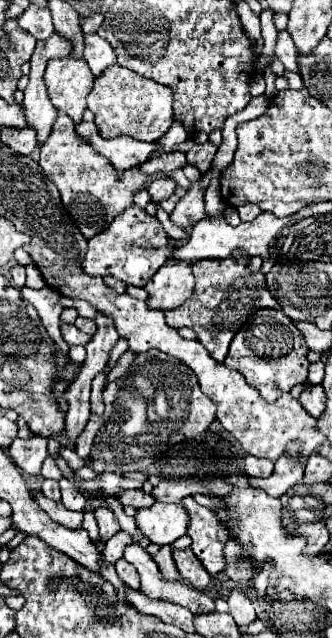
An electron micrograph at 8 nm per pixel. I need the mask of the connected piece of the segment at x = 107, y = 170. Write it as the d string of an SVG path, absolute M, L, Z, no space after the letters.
M64 113L58 115L48 141L42 143L38 163L44 169L46 177L56 183L66 211L86 239L92 239L96 233L102 233L116 215L132 207L134 193L144 189L148 181L148 177L142 175L138 169L114 169L108 159L98 155L88 143L84 143L76 135L74 123Z

